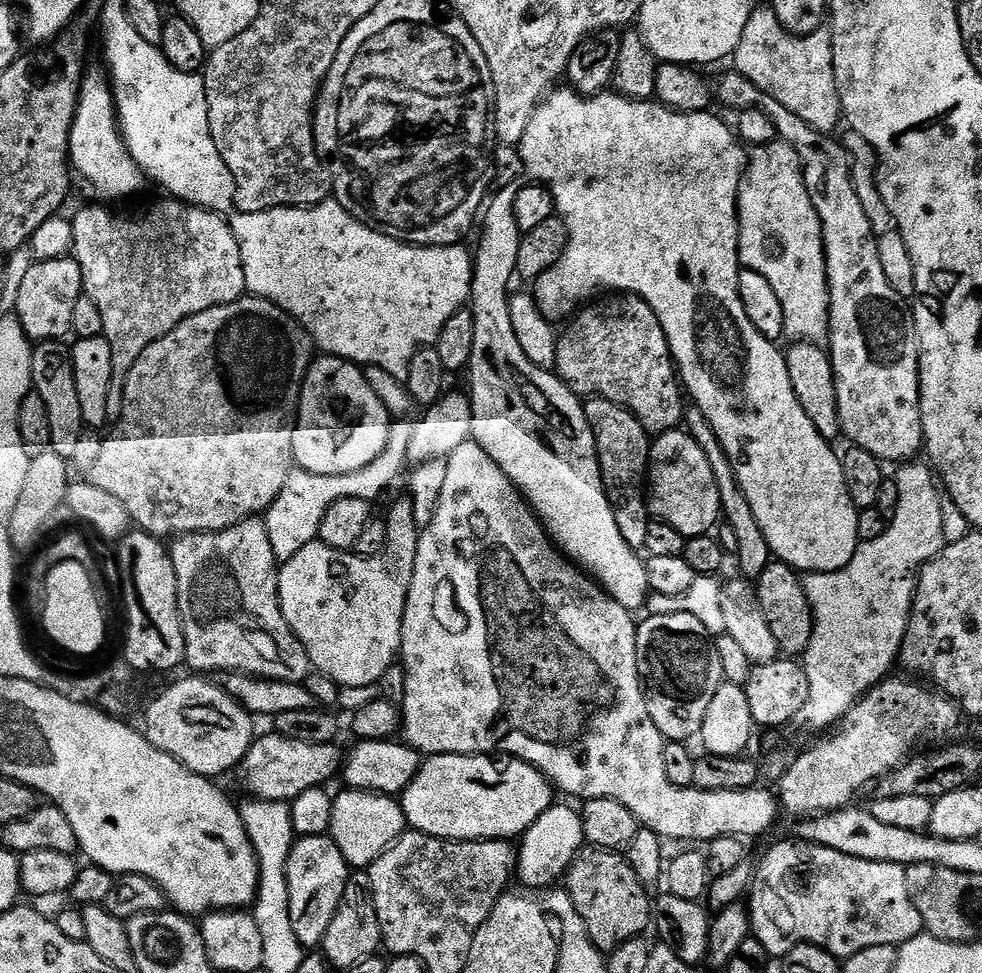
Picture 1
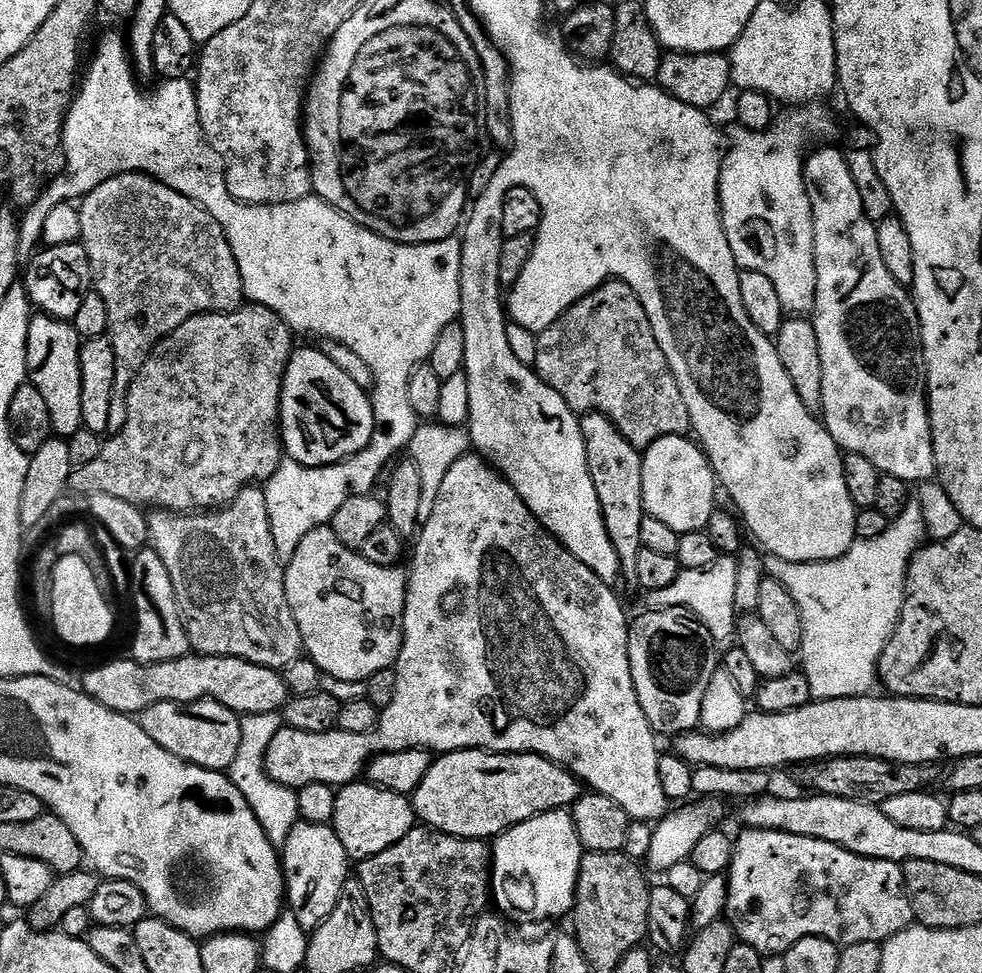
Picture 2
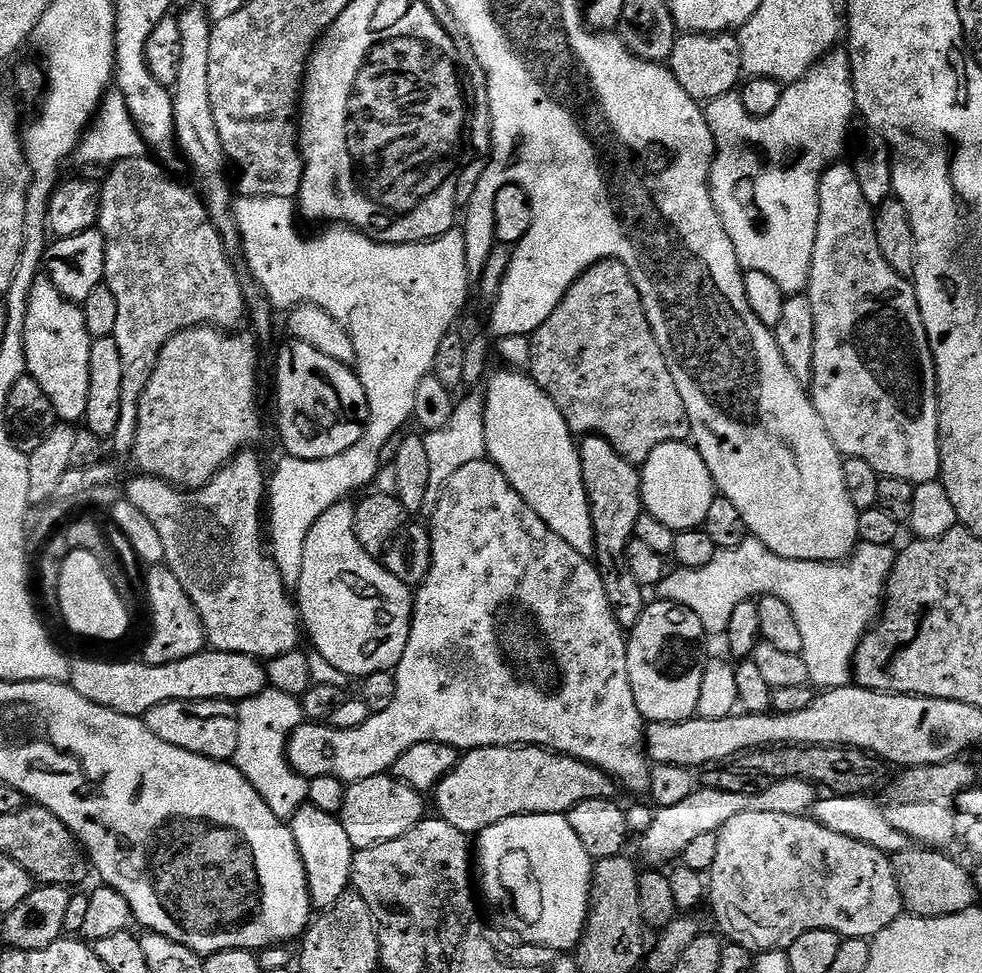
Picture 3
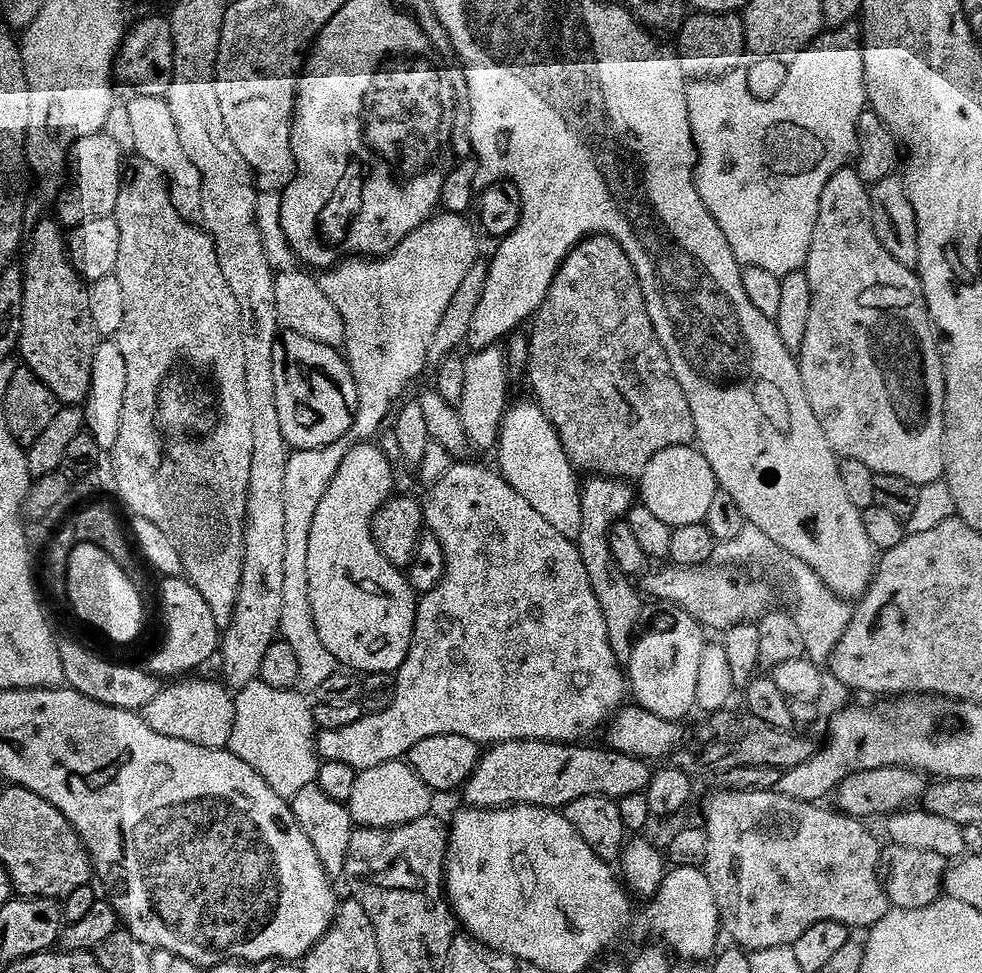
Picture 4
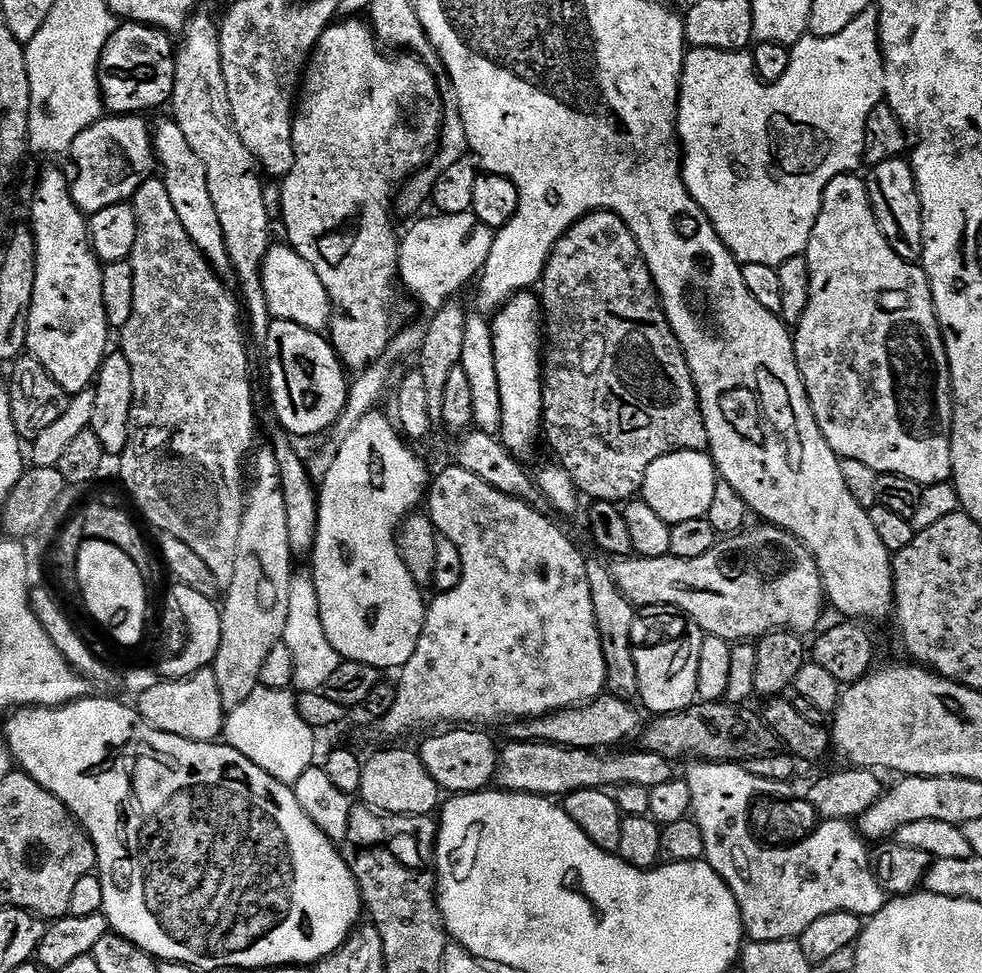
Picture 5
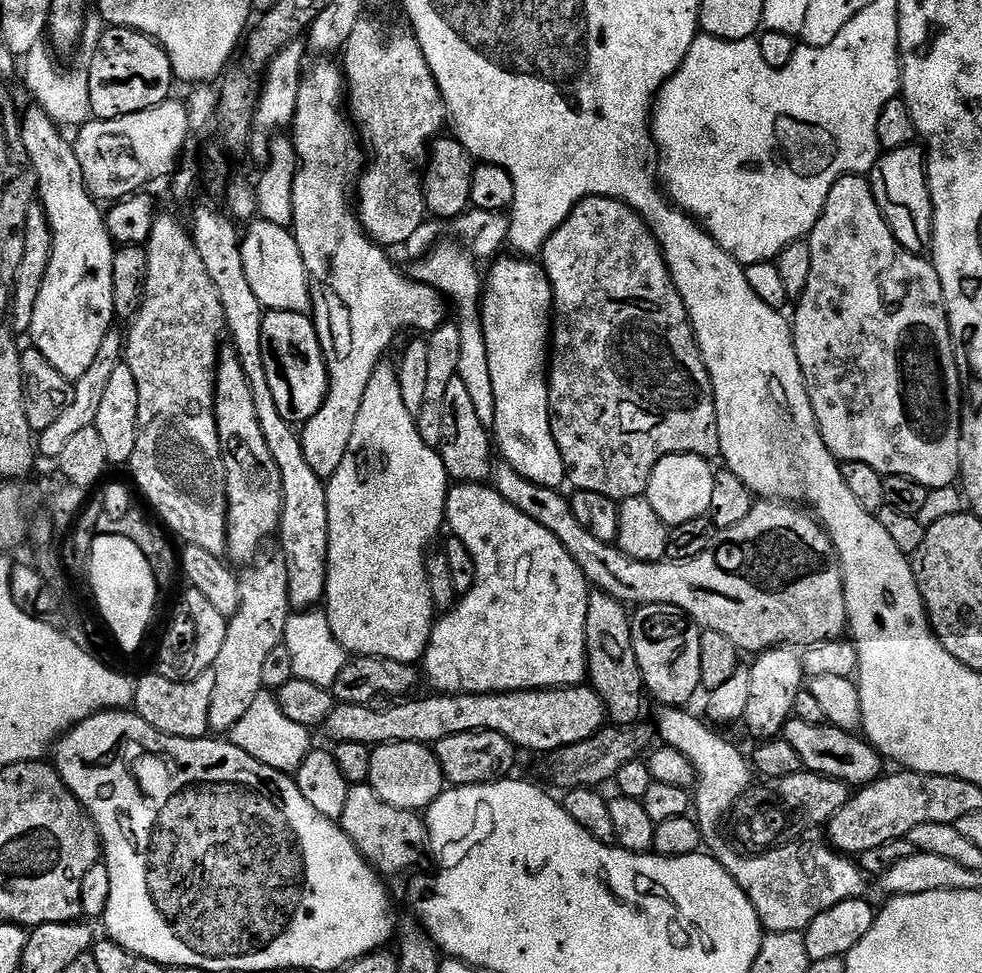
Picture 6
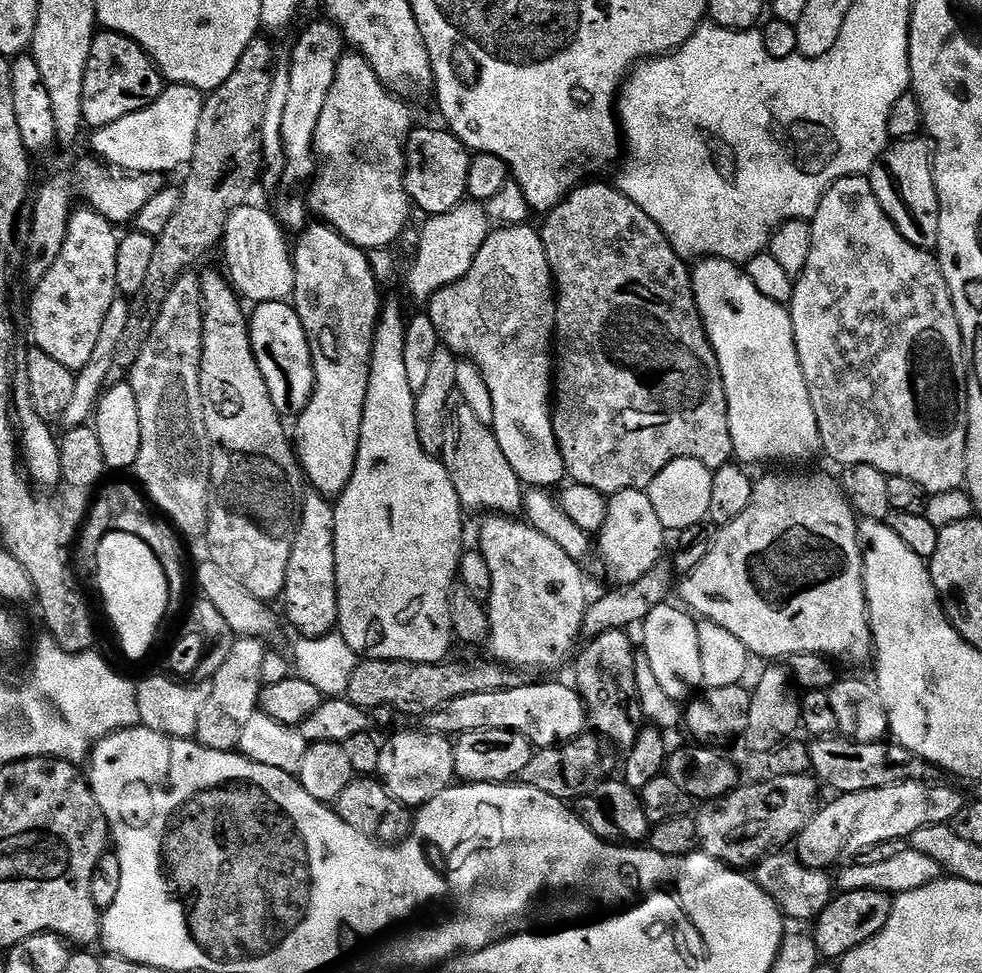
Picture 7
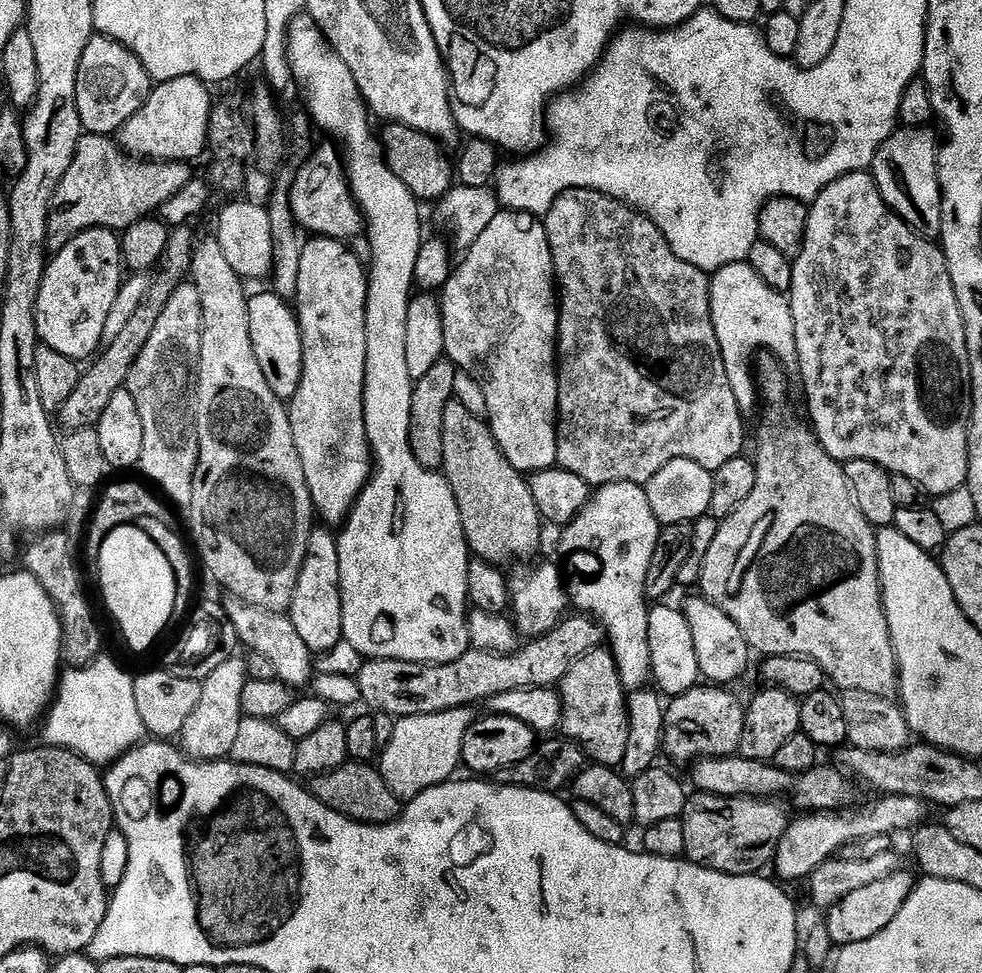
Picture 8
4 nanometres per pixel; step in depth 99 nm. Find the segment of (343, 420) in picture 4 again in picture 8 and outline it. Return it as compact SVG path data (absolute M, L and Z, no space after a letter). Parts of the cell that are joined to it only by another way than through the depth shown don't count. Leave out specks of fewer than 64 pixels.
M267 290L253 295L248 309L250 342L254 342L254 355L258 357L258 366L262 366L262 374L266 374L266 383L278 399L292 400L298 390L298 382L302 382L302 334L293 305L274 291Z

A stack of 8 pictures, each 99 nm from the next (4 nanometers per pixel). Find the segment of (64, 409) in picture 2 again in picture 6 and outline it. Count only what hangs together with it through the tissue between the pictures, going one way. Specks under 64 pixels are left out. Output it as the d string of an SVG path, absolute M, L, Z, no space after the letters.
M39 106L23 109L20 121L22 146L34 162L34 174L38 174L38 203L44 208L48 225L52 231L52 253L50 266L42 278L42 290L38 290L38 302L34 302L34 318L30 333L31 343L67 380L76 381L90 370L102 338L113 331L112 320L117 319L114 310L114 254L117 245L113 244L108 233L108 222L101 205L93 200L82 178L82 165L78 163L73 141L63 136L61 125L52 120L46 110Z

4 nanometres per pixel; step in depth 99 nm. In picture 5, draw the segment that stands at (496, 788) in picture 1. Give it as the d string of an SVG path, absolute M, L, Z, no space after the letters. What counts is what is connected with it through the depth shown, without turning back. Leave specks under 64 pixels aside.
M534 740L508 742L500 752L500 767L496 769L495 783L506 792L528 792L532 796L563 798L574 790L614 790L623 784L650 789L673 780L673 765L666 758L643 750L620 751L624 750L601 754L596 750L564 748L560 744L545 744Z

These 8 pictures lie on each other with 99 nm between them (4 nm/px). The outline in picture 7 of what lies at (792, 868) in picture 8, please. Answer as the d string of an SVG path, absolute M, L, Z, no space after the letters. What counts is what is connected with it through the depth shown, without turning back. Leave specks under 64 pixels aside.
M901 780L899 784L890 784L878 790L858 790L837 795L828 805L817 807L814 818L800 831L794 841L794 855L807 868L832 870L841 863L843 856L859 857L860 853L891 840L908 840L914 830L922 830L922 826L951 825L951 822L964 809L966 797L956 788L941 782L925 782L923 780Z

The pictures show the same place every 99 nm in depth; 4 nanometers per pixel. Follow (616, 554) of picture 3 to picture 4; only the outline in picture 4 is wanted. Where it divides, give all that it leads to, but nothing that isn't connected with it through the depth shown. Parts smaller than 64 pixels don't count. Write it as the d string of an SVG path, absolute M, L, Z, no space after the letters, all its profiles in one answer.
M589 475L580 489L582 506L582 530L578 541L580 557L586 566L590 584L594 586L598 606L602 606L602 614L606 618L606 634L610 634L610 646L622 666L627 666L630 662L632 649L641 631L640 619L644 616L645 597L642 592L640 597L640 592L636 589L637 581L627 576L622 566L618 566L618 562L614 562L614 553L610 551L610 530L627 517L628 511L637 500L637 489L629 481L617 480L615 476Z

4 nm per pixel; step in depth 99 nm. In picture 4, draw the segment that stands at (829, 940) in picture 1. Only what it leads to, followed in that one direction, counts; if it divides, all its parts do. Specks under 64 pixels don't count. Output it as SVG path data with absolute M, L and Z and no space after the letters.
M716 790L716 793L708 800L708 805L704 808L704 820L702 820L702 826L706 830L706 834L710 834L710 854L708 855L708 863L706 865L706 871L708 874L708 881L710 886L714 890L714 898L718 902L720 907L720 922L723 931L726 933L733 945L737 948L744 949L745 952L751 954L758 950L774 950L774 946L786 946L790 948L794 942L798 942L798 938L802 938L802 934L806 934L806 930L810 930L810 926L818 926L818 922L842 922L849 930L856 930L856 928L864 928L863 930L870 930L878 922L882 922L882 918L886 918L890 911L890 905L888 902L888 896L884 893L884 883L880 881L880 853L882 851L882 844L872 837L872 832L867 823L863 820L855 820L853 816L846 816L839 811L833 810L831 807L820 808L824 806L817 806L816 804L803 804L801 800L795 800L789 796L784 796L779 790L773 790L771 792L759 792L758 790L750 790L749 792L729 792L727 790Z

